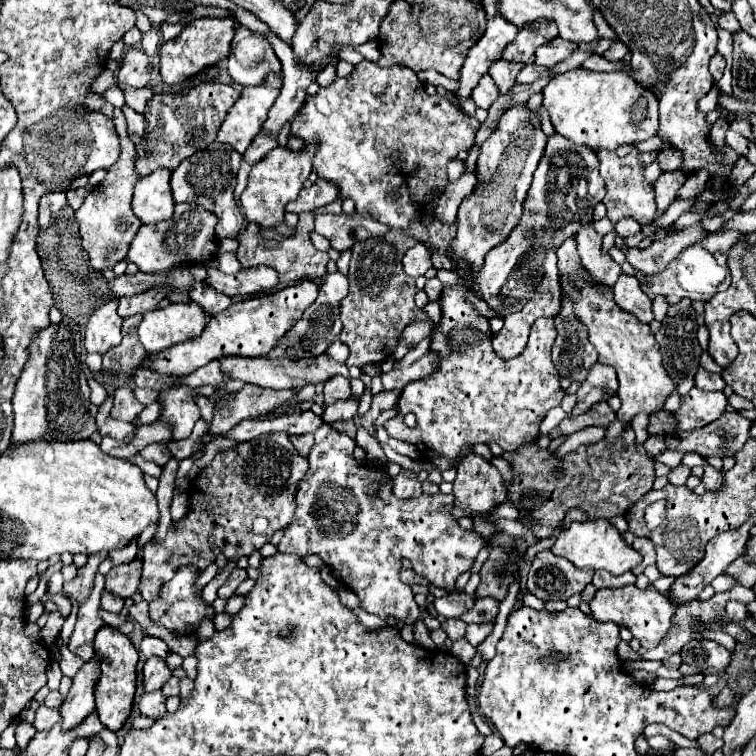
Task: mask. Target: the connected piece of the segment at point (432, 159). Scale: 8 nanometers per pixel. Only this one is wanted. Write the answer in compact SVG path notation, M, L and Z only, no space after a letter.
M361 60L355 64L349 78L337 78L331 86L323 88L323 94L307 96L295 122L291 122L291 134L301 138L307 146L317 146L313 168L321 178L335 182L345 198L355 200L357 214L369 214L373 220L391 228L401 228L427 248L451 256L449 244L455 236L455 226L443 226L439 220L433 220L425 228L421 222L421 208L427 206L441 188L445 188L447 163L456 158L459 151L467 151L473 146L479 126L477 118L453 108L447 98L439 94L427 96L425 86L411 68L379 68L375 62Z

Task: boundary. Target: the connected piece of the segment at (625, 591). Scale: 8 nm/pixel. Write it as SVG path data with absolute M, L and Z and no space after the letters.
M635 584L623 586L623 588L601 588L591 598L589 606L591 606L591 616L597 622L615 622L619 626L629 628L631 634L635 638L639 638L639 642L647 650L655 648L661 642L661 638L671 628L671 618L675 614L675 606L667 600L667 596L659 594L653 588L651 590L639 590Z

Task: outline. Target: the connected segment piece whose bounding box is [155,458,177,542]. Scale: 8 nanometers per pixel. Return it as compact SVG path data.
M171 458L165 466L163 466L163 474L159 478L159 490L157 490L157 502L159 502L159 512L161 512L161 518L159 518L159 528L157 528L157 534L155 534L155 540L161 542L173 520L171 520L171 500L173 500L173 492L175 490L175 474L177 474L177 460Z

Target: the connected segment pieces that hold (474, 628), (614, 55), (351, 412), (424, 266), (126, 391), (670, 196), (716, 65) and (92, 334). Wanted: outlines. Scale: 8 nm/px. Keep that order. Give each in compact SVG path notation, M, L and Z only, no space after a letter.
M487 622L487 624L469 624L465 638L469 640L471 646L477 646L479 642L483 642L483 638L487 634L491 634L491 630L493 630L493 622Z
M617 39L604 54L602 55L609 61L622 60L623 57L629 52L626 44L621 40Z
M349 398L349 400L339 400L331 406L325 408L323 412L323 422L331 424L331 422L337 422L337 420L351 420L355 414L357 414L357 406L359 402L355 398Z
M415 244L403 256L403 268L409 276L423 276L431 268L431 254L423 244Z
M121 386L115 390L113 394L115 398L115 404L113 404L113 410L111 410L111 416L125 422L133 422L133 418L143 410L143 406L135 400L133 396L133 390L129 386Z
M675 170L675 172L665 172L659 176L659 180L655 182L655 200L657 200L657 208L659 208L659 214L655 216L655 220L667 210L667 206L675 200L679 188L685 184L685 176L683 172Z
M715 54L715 56L711 58L711 64L709 64L709 72L711 72L711 76L715 78L715 82L721 80L723 68L725 68L725 58L723 58L721 54Z
M117 298L109 300L109 304L99 306L85 330L85 350L87 354L105 354L121 340L121 318L117 314Z

